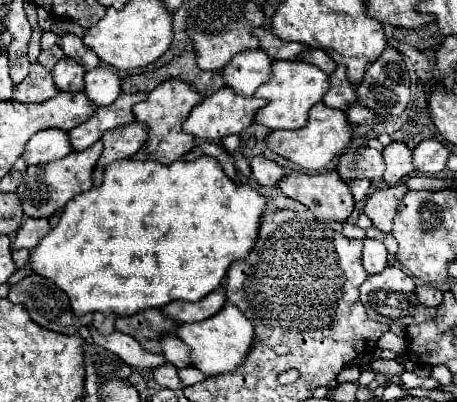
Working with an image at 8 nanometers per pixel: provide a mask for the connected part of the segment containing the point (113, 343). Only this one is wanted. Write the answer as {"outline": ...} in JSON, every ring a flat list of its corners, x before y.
{"outline":[[92,324,88,326,88,330,90,330,92,340,94,340,98,346,102,346,102,348,118,354,118,356,120,356,126,364,130,364,130,366,138,366,138,368,144,370,144,368,156,368,156,366,160,366,160,364,166,362,162,354,150,354,150,352,146,352,146,350,144,350,132,336,128,336,128,334,112,332,110,336,102,336]]}

